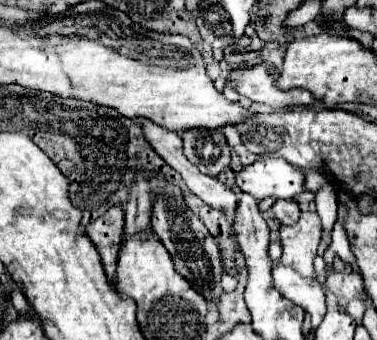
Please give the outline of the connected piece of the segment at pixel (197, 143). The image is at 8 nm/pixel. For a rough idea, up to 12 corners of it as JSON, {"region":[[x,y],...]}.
{"region":[[185,130],[183,154],[203,174],[229,166],[219,130]]}

